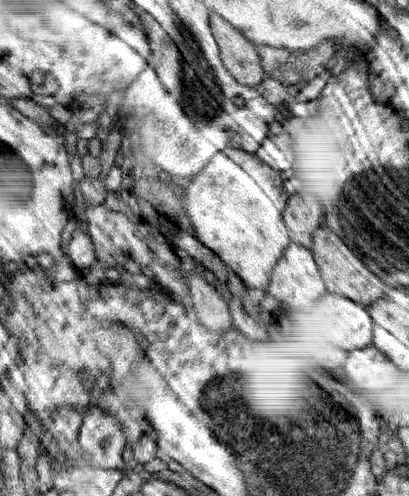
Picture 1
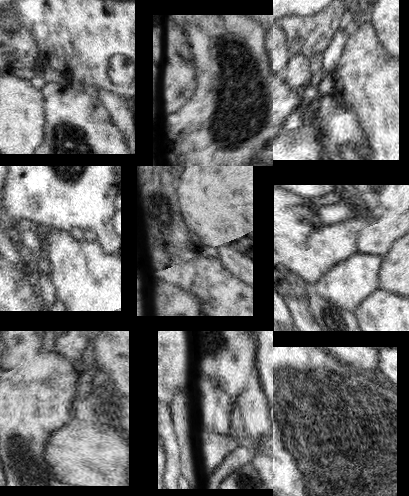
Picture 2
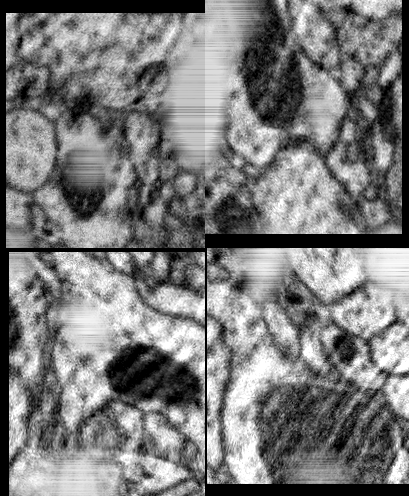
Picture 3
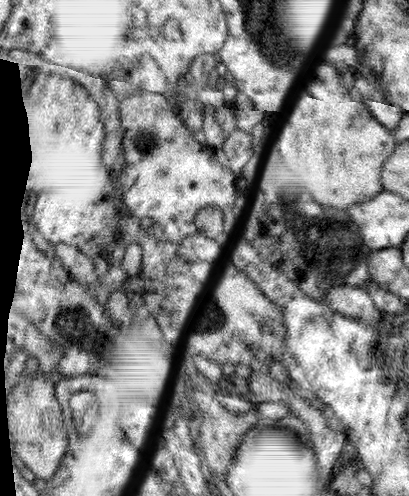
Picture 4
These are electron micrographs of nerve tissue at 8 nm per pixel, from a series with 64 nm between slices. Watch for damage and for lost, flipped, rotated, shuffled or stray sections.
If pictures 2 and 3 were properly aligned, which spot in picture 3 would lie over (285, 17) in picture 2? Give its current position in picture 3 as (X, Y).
(336, 12)

